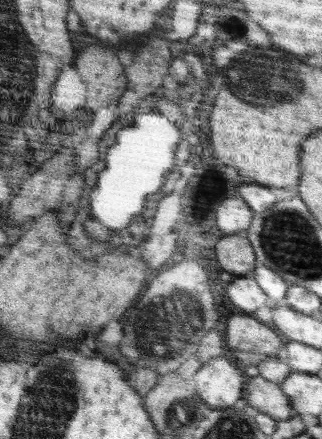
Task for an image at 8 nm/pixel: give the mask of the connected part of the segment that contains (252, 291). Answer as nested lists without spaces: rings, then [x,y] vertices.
[[[245,275],[243,279],[237,279],[227,285],[227,295],[231,303],[247,313],[253,313],[261,307],[271,305],[268,294],[259,286],[251,275]]]

